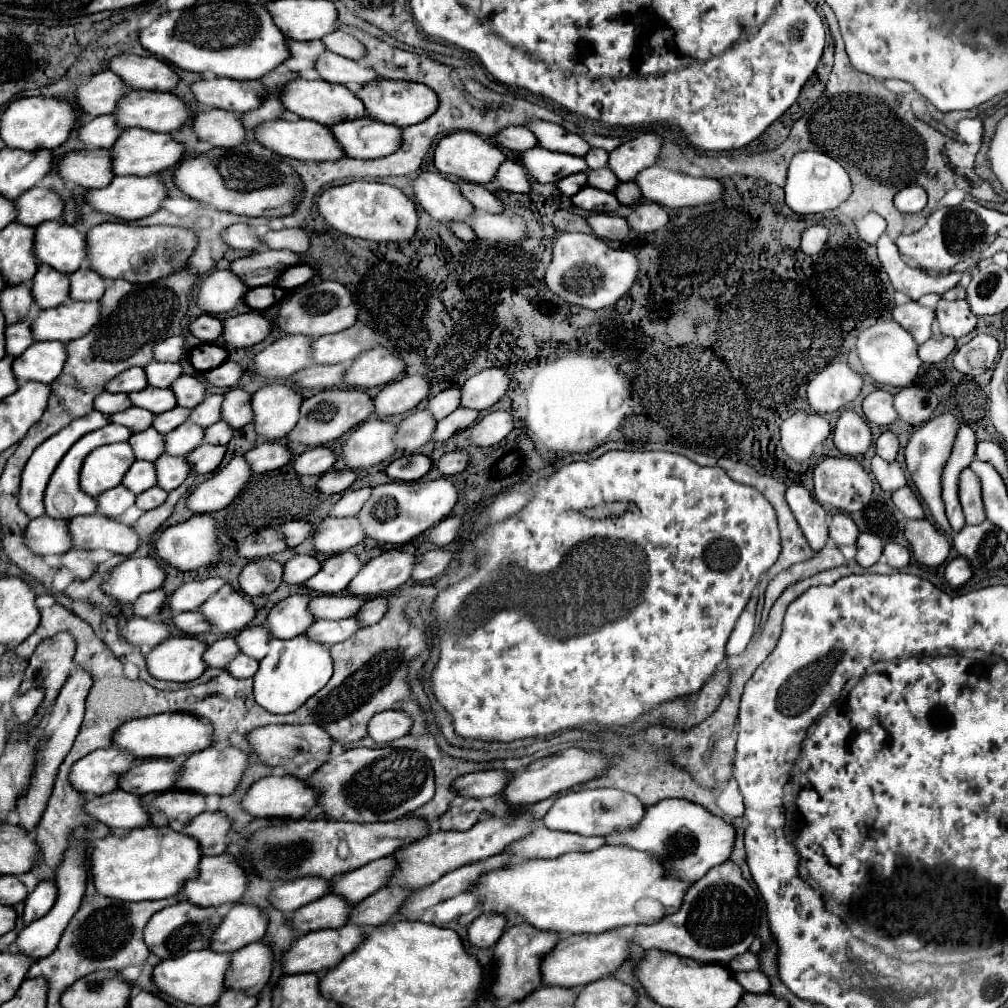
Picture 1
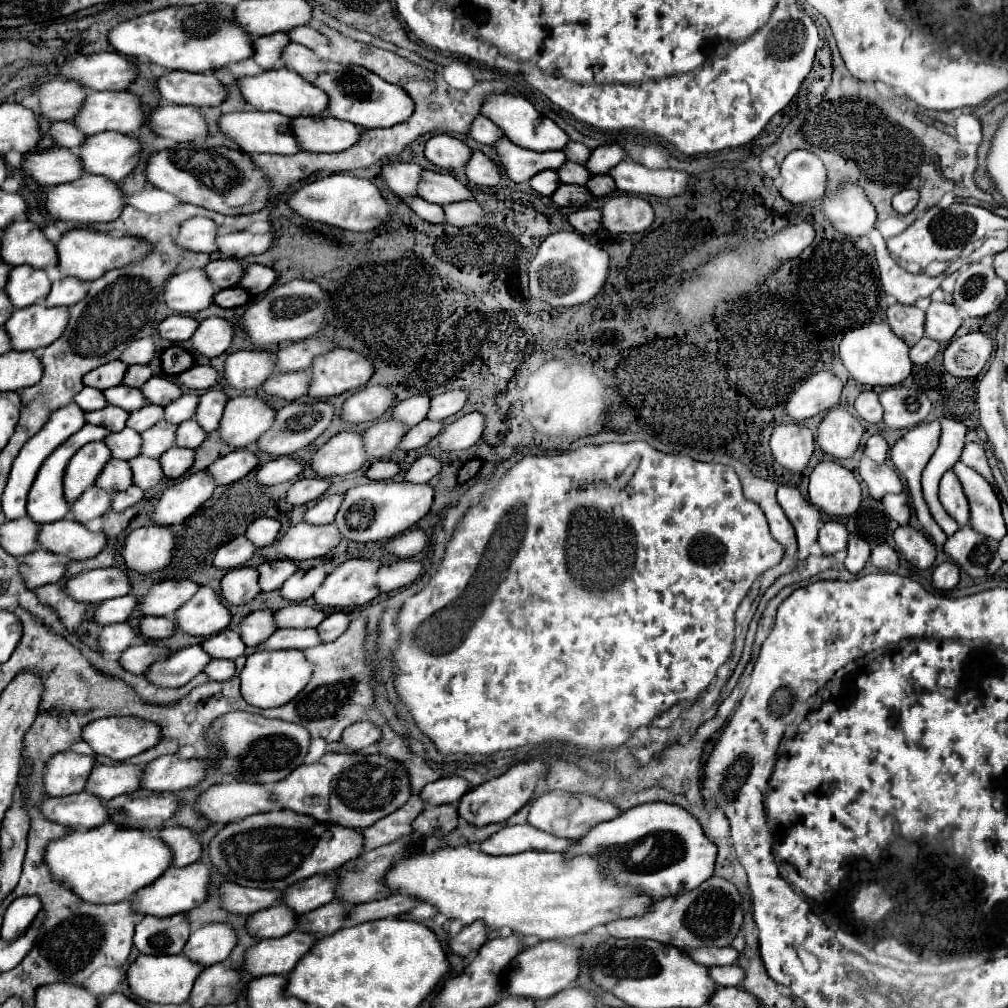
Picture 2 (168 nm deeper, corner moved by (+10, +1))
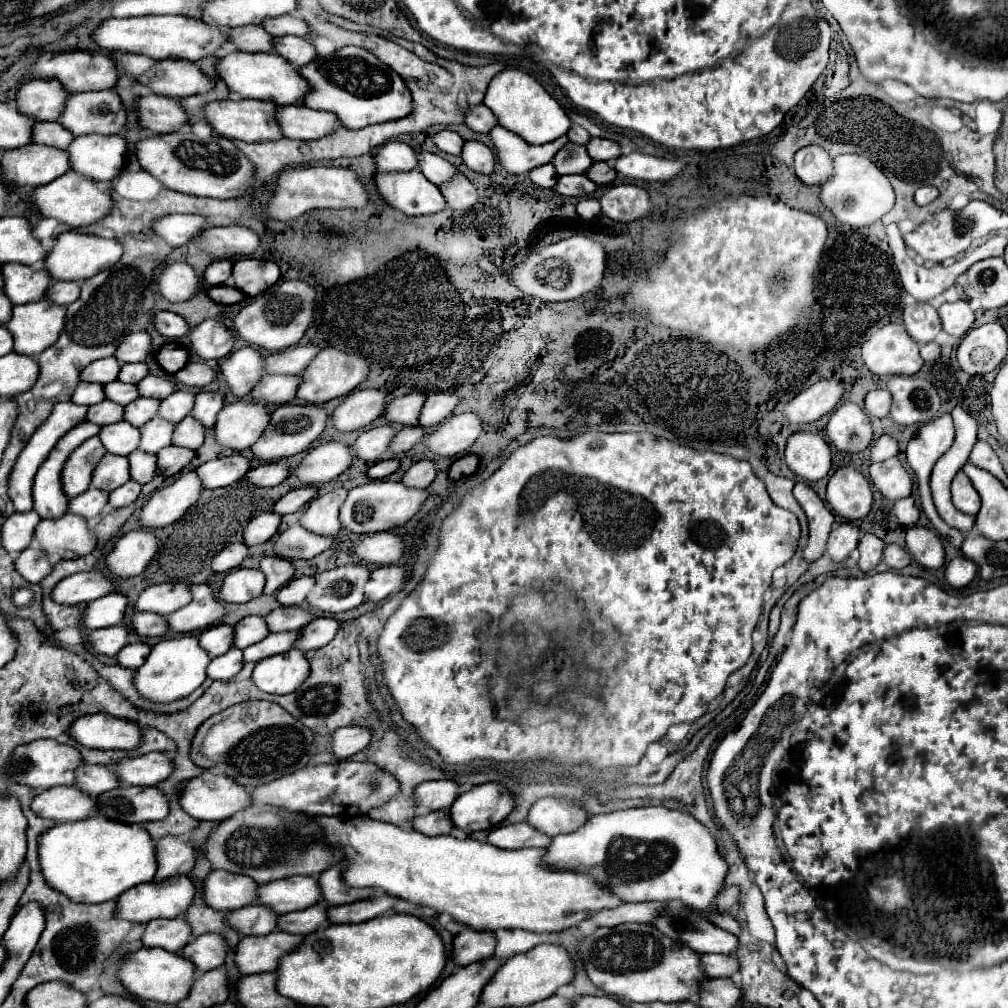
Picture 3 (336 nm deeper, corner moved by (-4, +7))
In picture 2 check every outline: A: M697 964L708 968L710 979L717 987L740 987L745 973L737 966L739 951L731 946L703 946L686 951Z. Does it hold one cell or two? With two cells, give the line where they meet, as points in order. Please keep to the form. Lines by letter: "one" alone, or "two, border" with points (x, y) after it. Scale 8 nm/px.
A: two, border (735, 963), (713, 965), (708, 968)

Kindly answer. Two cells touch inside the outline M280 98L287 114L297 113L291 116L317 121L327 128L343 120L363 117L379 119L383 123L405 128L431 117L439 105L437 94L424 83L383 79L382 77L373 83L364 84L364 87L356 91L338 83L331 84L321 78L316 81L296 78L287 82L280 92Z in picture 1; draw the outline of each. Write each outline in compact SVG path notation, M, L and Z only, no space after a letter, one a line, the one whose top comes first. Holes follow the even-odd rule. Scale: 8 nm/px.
M381 77L373 83L364 84L364 87L355 92L357 97L363 101L368 117L379 119L383 123L389 123L401 128L415 125L431 117L439 105L437 94L424 83L383 79Z
M303 78L292 79L283 87L280 92L280 98L287 114L297 113L291 116L317 121L317 123L325 125L327 128L331 128L343 120L368 117L363 101L357 97L354 90L350 90L347 86L339 85L338 83L331 84L321 78L316 81Z

